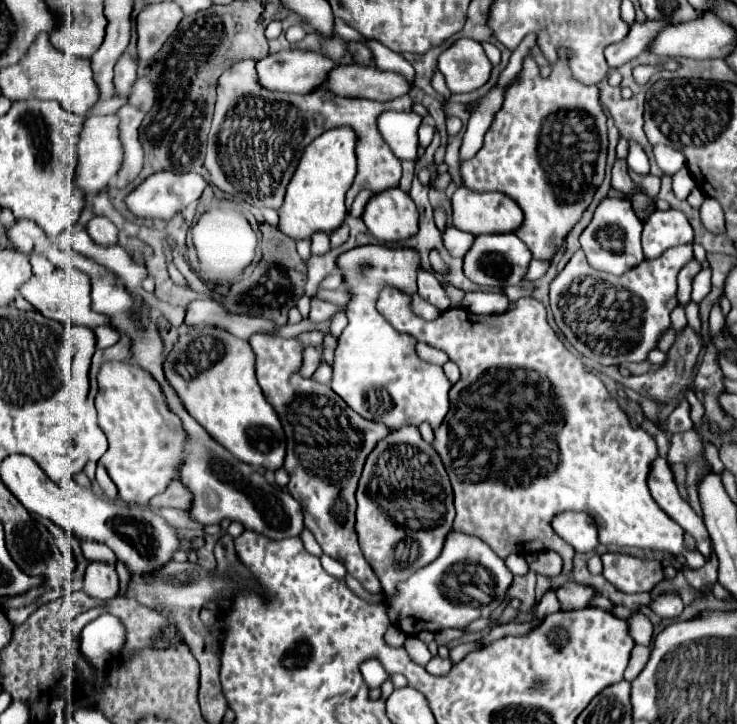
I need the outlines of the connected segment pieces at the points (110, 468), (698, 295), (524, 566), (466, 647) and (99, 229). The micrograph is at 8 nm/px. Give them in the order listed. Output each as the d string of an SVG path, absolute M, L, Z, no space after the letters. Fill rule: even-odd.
M128 361L104 363L98 373L98 387L98 425L108 437L108 451L102 455L100 463L116 483L122 501L148 503L170 485L180 465L186 441L182 423L170 413L156 379Z
M702 269L696 277L694 277L694 289L692 289L692 301L700 303L712 289L710 283L710 269Z
M510 555L510 557L506 559L506 567L508 567L514 575L524 575L524 573L528 573L528 563L526 563L526 559L520 557L520 555Z
M464 643L464 645L454 647L454 649L450 651L450 661L452 661L452 665L456 665L466 653L470 653L470 651L474 651L474 649L478 649L476 643Z
M94 217L88 223L88 235L96 245L102 245L102 247L112 247L118 243L118 229L106 217Z

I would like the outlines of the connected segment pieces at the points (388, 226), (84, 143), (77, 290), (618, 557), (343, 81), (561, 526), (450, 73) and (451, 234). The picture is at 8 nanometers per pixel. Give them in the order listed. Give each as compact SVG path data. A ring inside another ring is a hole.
M398 187L372 197L362 217L370 233L382 243L398 243L418 233L416 205Z
M90 115L84 123L84 131L80 135L78 143L78 173L76 181L78 187L86 193L98 193L108 185L108 181L118 173L122 167L122 143L118 137L118 115L106 115L106 117L94 117Z
M56 269L50 272L42 273L42 275L35 275L37 277L30 277L30 281L20 289L22 297L26 301L30 301L42 315L46 315L48 319L60 321L64 325L84 325L84 327L98 327L102 323L110 323L110 319L106 315L100 315L96 311L92 311L90 307L90 279L88 275L80 273L80 271L68 271L68 269ZM52 273L52 275L49 275ZM45 276L46 277L42 277Z
M604 553L602 563L604 563L604 577L624 593L644 593L644 591L650 593L656 583L664 581L664 569L658 561L646 561L626 553Z
M340 65L328 75L326 89L340 97L364 97L372 101L392 101L408 95L412 83L400 73L380 71L376 67Z
M558 513L552 519L552 529L578 553L588 553L598 547L598 529L592 517L588 517L586 513Z
M460 37L440 53L438 69L452 93L470 93L462 89L480 89L490 79L492 63L478 41Z
M446 225L442 229L442 243L446 247L446 251L450 251L452 257L464 257L464 253L470 249L474 241L474 235L464 233L460 229L456 229L454 225Z

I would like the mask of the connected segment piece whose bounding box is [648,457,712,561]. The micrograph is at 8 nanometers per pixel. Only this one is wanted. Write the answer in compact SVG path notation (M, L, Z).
M654 459L654 465L650 465L648 475L648 487L654 501L658 501L660 509L672 517L686 533L690 533L696 539L698 551L708 561L712 557L712 543L708 537L708 531L704 527L704 521L692 511L692 507L678 495L672 469L666 459Z

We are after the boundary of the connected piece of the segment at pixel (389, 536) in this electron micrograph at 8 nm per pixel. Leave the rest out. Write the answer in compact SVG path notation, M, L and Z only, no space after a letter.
M402 427L376 443L374 451L366 457L356 489L356 501L356 531L360 547L366 561L374 569L384 593L394 593L398 581L408 579L414 571L426 567L442 553L442 545L454 521L452 487L446 469L440 461L440 455L420 437L420 431L416 427Z

